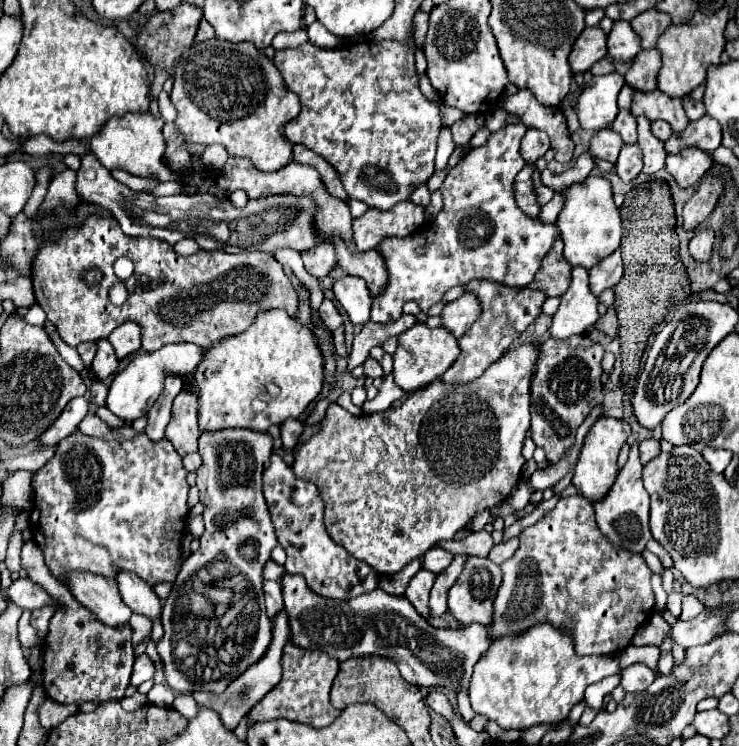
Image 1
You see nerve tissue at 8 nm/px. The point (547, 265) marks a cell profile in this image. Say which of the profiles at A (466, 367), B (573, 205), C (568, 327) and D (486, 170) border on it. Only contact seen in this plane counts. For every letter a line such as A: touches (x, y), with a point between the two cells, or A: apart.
A: touches (539, 290)
B: touches (563, 251)
C: touches (569, 282)
D: touches (543, 259)

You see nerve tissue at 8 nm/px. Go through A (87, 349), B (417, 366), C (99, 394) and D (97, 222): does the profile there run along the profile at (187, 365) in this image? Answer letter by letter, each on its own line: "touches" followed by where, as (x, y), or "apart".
A: apart
B: apart
C: touches (105, 397)
D: touches (177, 342)

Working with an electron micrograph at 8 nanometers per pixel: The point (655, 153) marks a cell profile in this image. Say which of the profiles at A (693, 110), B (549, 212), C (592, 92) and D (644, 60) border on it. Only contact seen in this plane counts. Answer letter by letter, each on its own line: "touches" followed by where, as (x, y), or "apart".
A: apart
B: apart
C: apart
D: apart

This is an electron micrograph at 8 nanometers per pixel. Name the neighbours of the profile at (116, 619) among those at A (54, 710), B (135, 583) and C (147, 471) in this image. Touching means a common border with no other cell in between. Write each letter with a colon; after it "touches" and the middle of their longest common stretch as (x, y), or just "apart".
A: apart
B: touches (122, 598)
C: touches (91, 573)

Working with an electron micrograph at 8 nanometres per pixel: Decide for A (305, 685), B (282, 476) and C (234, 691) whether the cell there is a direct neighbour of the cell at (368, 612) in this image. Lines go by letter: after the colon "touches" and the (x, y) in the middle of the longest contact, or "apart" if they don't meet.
A: touches (315, 649)
B: touches (323, 595)
C: touches (288, 623)

